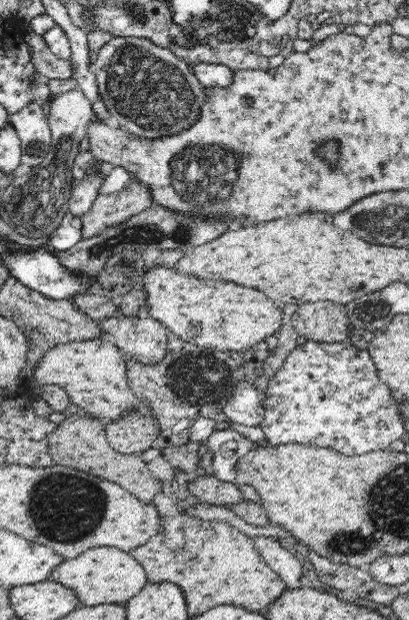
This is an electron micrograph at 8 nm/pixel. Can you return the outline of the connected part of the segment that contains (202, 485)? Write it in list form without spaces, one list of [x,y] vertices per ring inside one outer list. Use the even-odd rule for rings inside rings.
[[[204,475],[197,477],[188,486],[191,494],[197,496],[202,503],[230,507],[237,506],[241,502],[249,502],[243,491],[235,482],[229,483],[219,480],[217,477]]]

